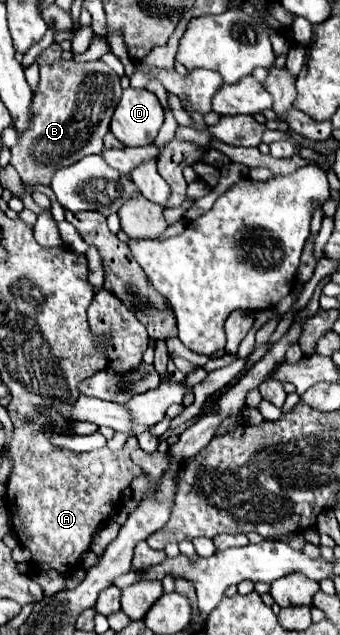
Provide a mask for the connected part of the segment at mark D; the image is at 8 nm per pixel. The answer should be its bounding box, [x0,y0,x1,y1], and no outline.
[110,88,164,146]

